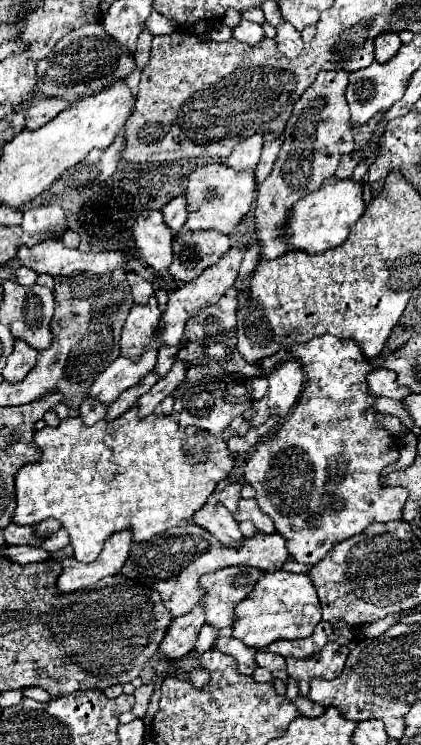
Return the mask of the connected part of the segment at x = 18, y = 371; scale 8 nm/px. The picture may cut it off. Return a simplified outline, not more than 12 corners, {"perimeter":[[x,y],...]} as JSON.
{"perimeter":[[15,340],[3,368],[7,382],[21,382],[37,364],[37,350]]}

